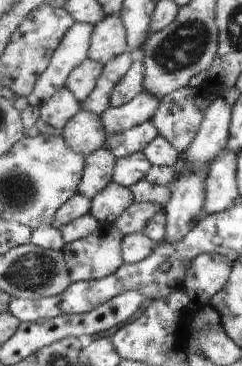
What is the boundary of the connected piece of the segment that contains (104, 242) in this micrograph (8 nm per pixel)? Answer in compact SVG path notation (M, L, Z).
M108 223L102 226L98 233L69 243L64 252L74 281L94 281L116 273L126 262L123 254L125 237L125 233L121 229Z

